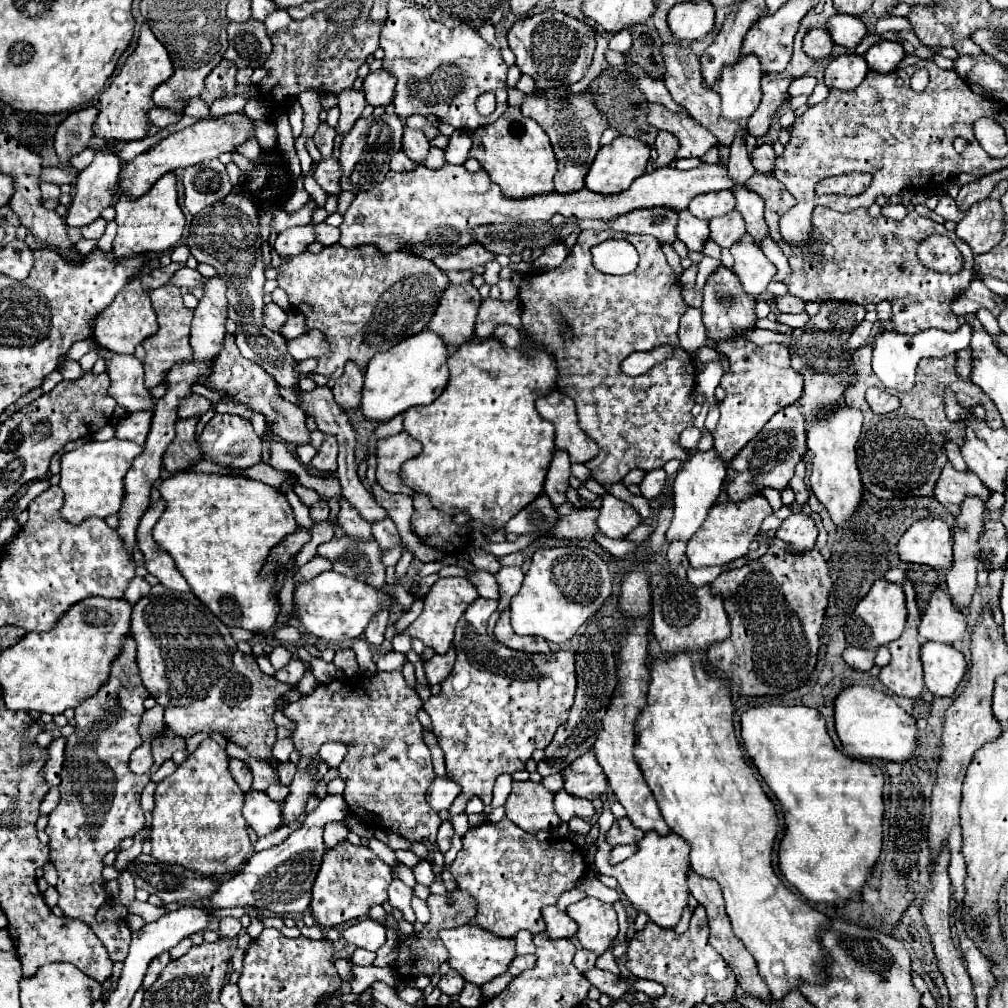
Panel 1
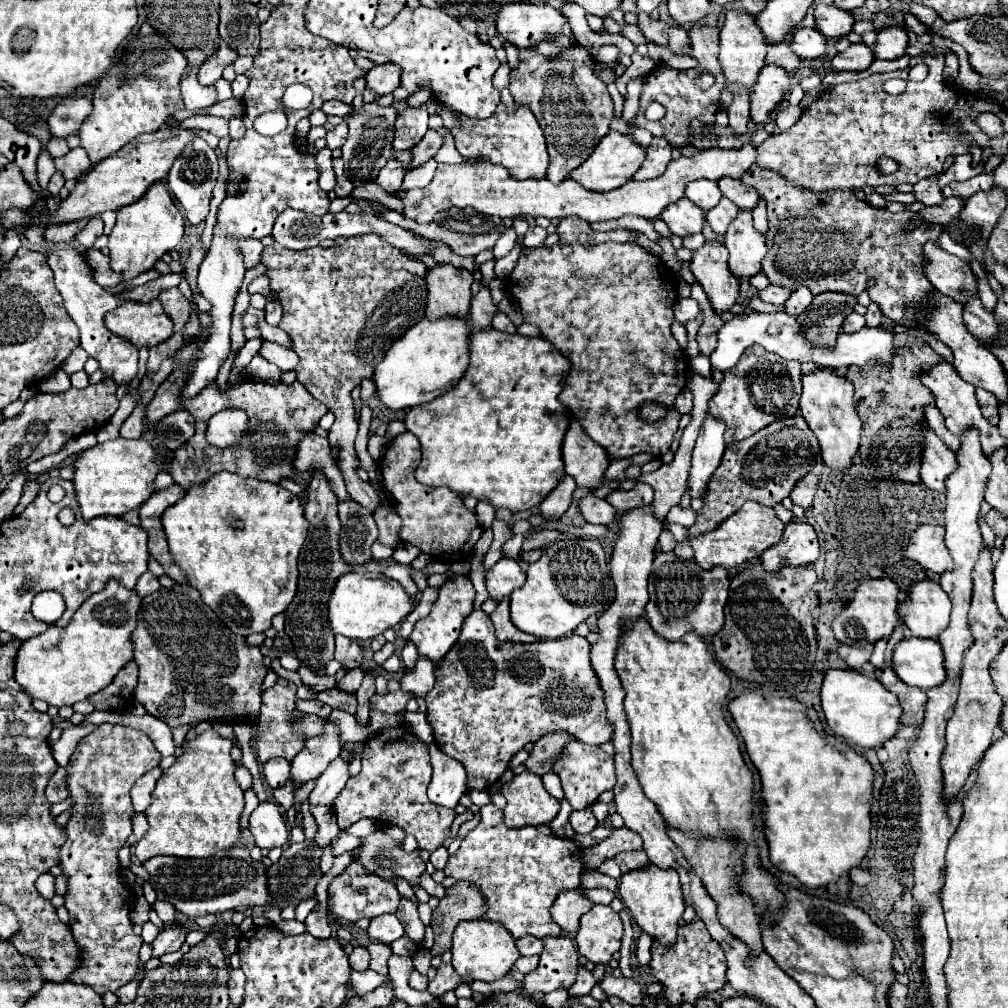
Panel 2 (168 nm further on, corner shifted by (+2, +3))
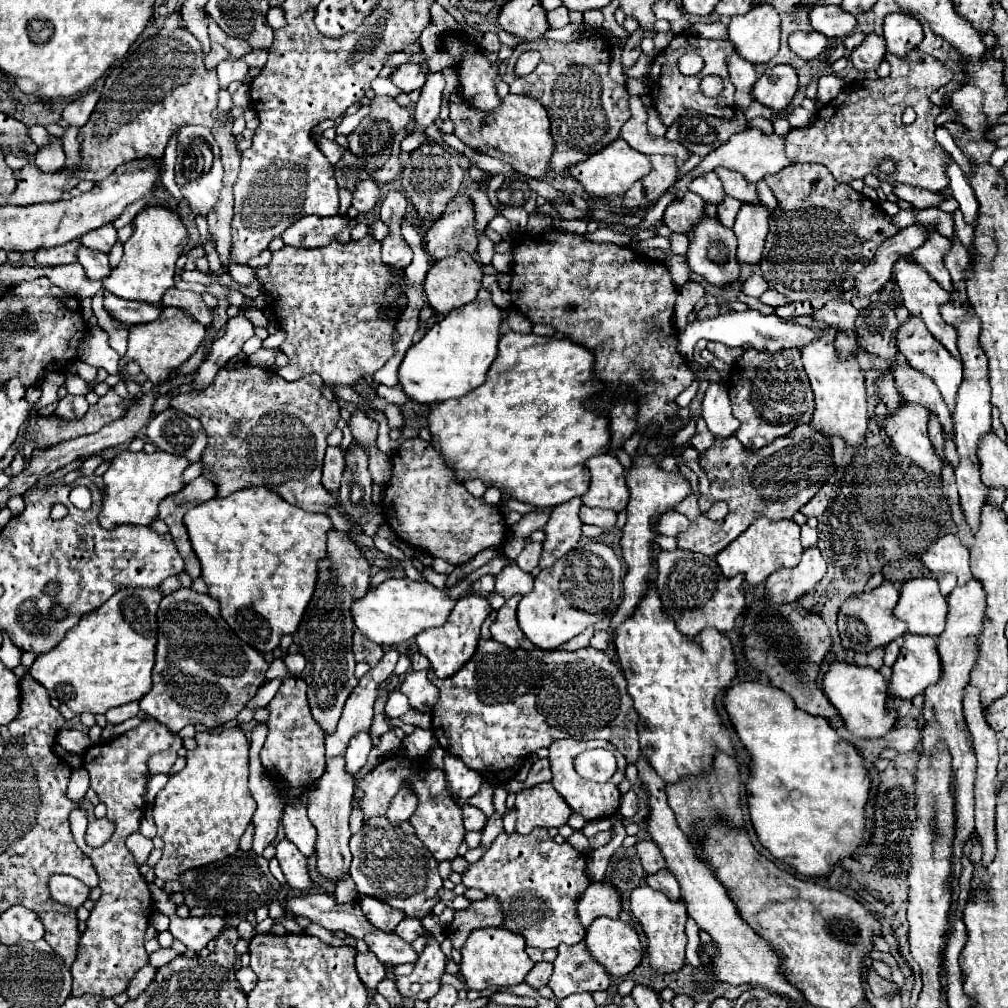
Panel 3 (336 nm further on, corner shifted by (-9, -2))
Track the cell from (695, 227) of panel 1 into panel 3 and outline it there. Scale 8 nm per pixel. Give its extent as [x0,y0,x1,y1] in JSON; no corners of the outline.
[663,191,705,233]

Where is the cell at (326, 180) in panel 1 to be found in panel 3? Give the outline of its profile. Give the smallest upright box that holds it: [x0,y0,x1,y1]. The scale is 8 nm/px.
[351,179,381,213]

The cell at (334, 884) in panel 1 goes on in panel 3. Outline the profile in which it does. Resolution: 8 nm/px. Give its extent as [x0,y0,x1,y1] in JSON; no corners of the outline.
[359,895,405,931]

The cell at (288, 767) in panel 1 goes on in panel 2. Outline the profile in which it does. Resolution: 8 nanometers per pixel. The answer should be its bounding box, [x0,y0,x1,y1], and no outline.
[274,784,294,812]

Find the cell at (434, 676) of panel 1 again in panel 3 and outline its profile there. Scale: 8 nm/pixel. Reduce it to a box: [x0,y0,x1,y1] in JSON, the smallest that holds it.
[401,669,439,709]

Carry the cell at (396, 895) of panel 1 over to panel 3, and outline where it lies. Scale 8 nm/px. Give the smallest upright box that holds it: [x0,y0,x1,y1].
[397,931,447,1001]

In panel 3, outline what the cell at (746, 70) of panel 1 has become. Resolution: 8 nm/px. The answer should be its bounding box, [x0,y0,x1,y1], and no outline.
[729,5,779,65]

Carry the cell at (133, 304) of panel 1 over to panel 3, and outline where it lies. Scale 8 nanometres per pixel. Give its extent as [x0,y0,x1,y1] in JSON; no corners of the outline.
[123,307,205,385]

